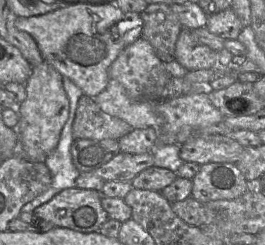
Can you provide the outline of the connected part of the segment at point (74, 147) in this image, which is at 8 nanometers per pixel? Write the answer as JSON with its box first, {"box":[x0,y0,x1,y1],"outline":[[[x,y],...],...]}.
{"box":[71,139,120,173],"outline":[[[75,139],[71,145],[71,157],[80,173],[94,172],[120,153],[115,139]]]}

